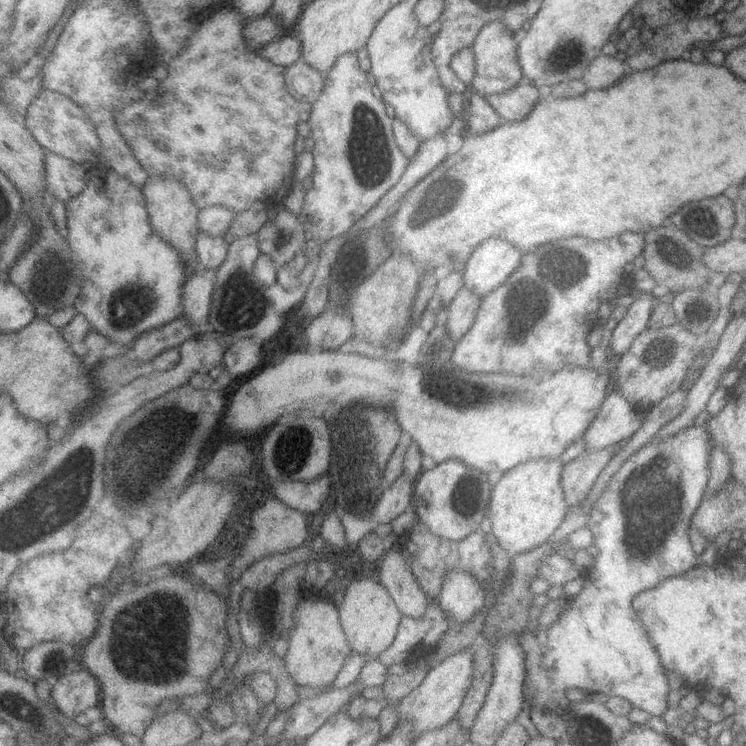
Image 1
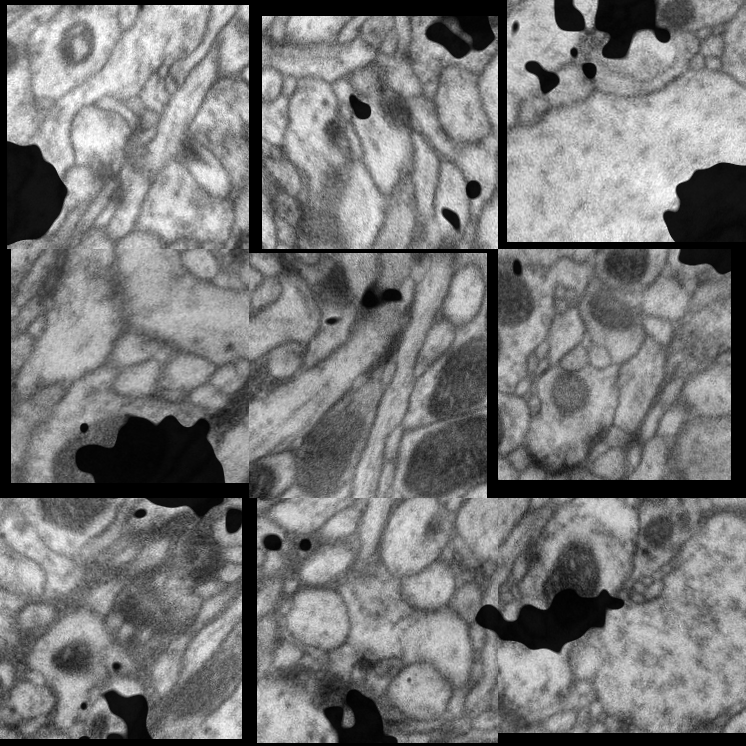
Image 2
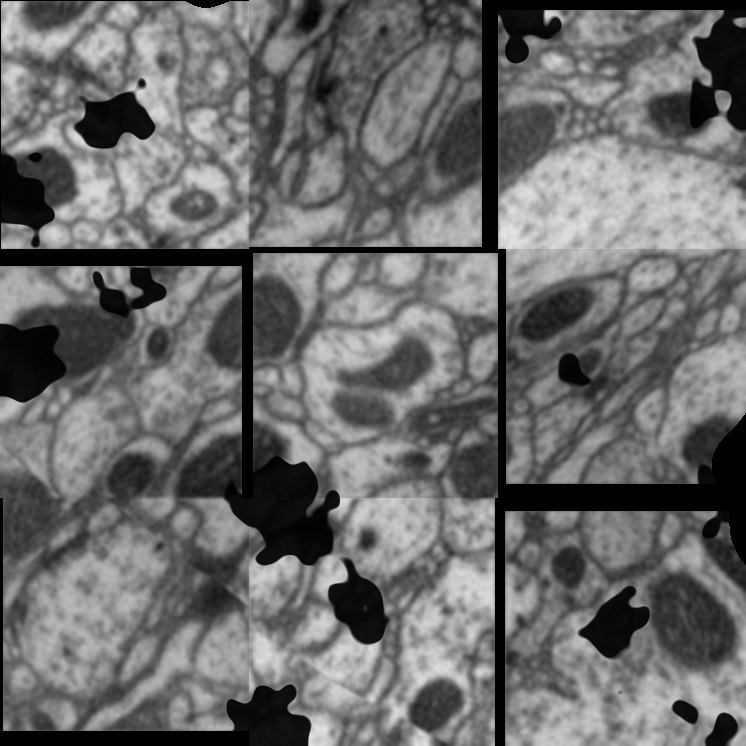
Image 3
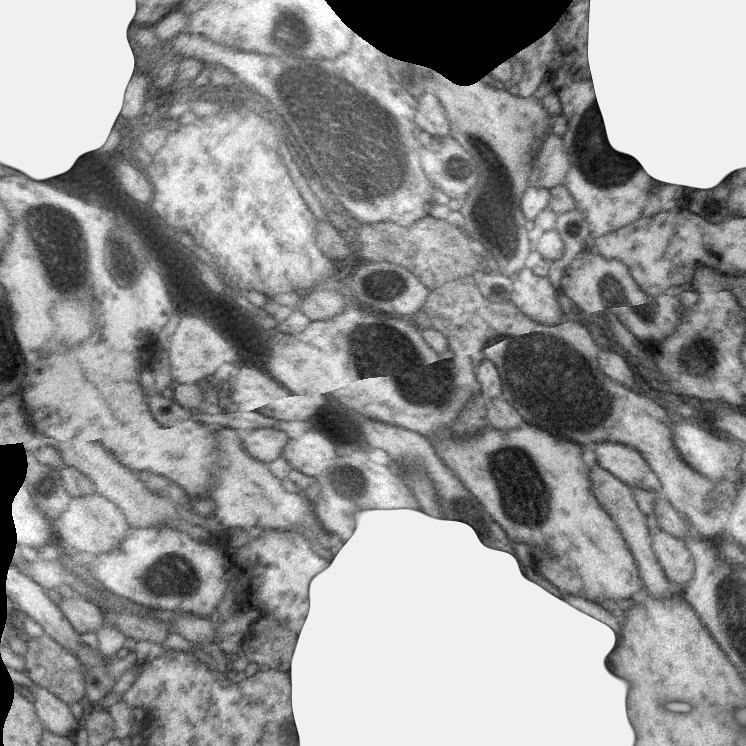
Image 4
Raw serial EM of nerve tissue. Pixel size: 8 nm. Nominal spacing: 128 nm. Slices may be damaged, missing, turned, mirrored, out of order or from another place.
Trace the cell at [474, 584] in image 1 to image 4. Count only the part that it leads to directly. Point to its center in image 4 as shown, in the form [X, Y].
[312, 454]

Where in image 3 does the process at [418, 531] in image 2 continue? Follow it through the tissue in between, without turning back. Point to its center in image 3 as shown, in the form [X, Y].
[269, 579]

